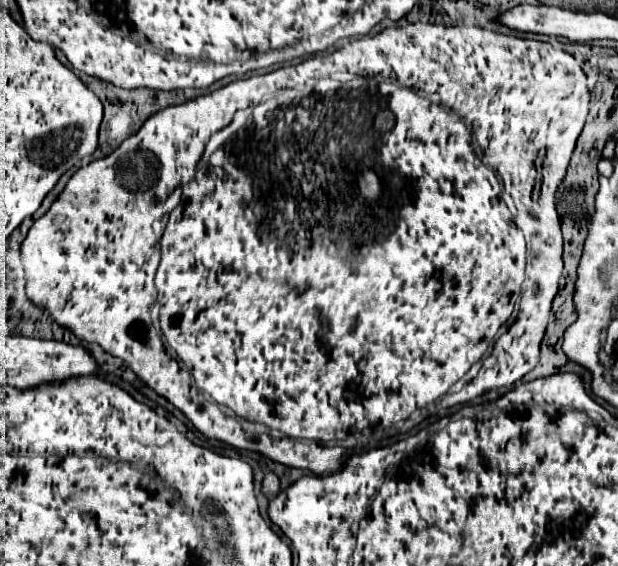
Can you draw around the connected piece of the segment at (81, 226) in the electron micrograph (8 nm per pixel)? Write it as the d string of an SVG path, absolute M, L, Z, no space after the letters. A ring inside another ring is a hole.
M417 22L417 24L387 28L387 30L375 34L375 36L371 36L371 38L361 38L361 40L357 40L357 42L343 44L339 50L335 50L335 52L331 52L331 54L317 54L297 65L283 66L283 68L279 68L279 70L263 75L253 75L247 78L247 80L237 80L237 82L227 84L227 86L223 86L223 88L219 88L219 90L213 90L213 92L209 92L209 94L197 96L195 100L189 100L189 102L185 102L185 104L169 106L169 108L153 114L151 118L147 118L147 122L141 126L141 130L135 132L133 136L129 136L127 140L123 140L123 144L121 144L113 154L109 154L107 158L101 158L101 160L93 160L91 164L79 168L79 170L71 176L71 180L67 182L67 186L65 186L65 190L61 192L61 196L53 202L53 206L49 208L49 212L47 212L43 218L35 220L35 224L31 226L27 238L25 238L23 244L21 244L21 260L23 260L23 266L25 266L25 274L27 274L27 296L29 296L31 302L35 302L35 304L39 304L39 306L45 306L45 308L51 312L51 316L53 316L61 326L69 328L75 336L79 336L79 338L83 338L83 340L87 340L87 342L91 342L91 344L97 342L97 344L101 344L105 350L109 350L113 356L119 356L121 360L125 360L125 364L131 366L133 372L135 372L147 386L151 386L157 394L165 396L171 404L175 404L175 406L193 422L193 426L195 426L201 434L205 434L207 438L221 440L221 442L225 442L225 444L229 444L229 446L235 446L235 448L241 448L241 450L243 450L243 448L245 448L245 450L255 450L255 452L265 454L267 458L271 458L271 460L275 460L275 462L281 462L281 464L285 464L285 466L291 466L291 468L307 468L307 470L311 470L313 474L319 474L319 476L321 476L321 474L331 474L331 472L339 470L341 459L346 453L346 450L339 445L327 446L327 444L321 444L321 442L345 440L349 434L363 434L363 430L367 432L367 430L375 430L375 428L389 428L389 426L393 426L395 422L409 418L409 414L411 414L413 410L425 408L427 404L431 404L431 402L435 402L437 398L441 398L441 396L449 390L449 386L455 384L455 382L471 368L471 364L475 364L477 360L481 360L481 356L483 356L485 350L487 350L489 340L495 336L495 332L499 330L499 326L505 324L507 318L509 318L509 314L513 312L513 306L515 306L515 302L517 302L517 298L519 298L519 292L521 292L521 310L519 310L519 314L517 314L517 320L509 326L509 330L507 330L505 334L499 336L499 346L493 346L493 352L483 360L483 368L479 370L479 378L475 378L477 382L473 380L473 382L465 384L465 394L467 394L467 398L473 399L477 398L479 394L491 390L491 388L511 386L511 384L515 384L517 380L521 380L531 368L535 368L535 364L537 364L537 360L539 360L539 344L541 344L541 340L543 340L543 332L545 332L545 326L547 326L547 322L549 322L551 300L553 300L553 296L557 294L559 270L563 270L563 260L561 260L563 238L561 238L561 230L559 230L559 214L557 214L557 210L555 210L555 192L557 192L557 186L561 184L561 180L563 180L563 176L565 176L565 170L567 170L569 158L571 158L571 154L573 154L577 136L579 136L581 130L583 130L583 124L585 124L585 118L587 118L587 112L589 112L589 104L591 104L591 94L589 94L587 78L585 78L581 66L575 62L575 58L573 58L571 54L567 54L567 52L563 52L563 50L559 50L559 48L553 48L553 46L547 44L547 42L537 42L537 40L529 40L529 38L517 38L517 36L505 36L505 34L495 34L495 32L481 30L481 28L473 28L473 26L471 26L471 28L455 28L455 26L439 26L439 24L423 24L423 22ZM457 116L467 118L467 120L471 122L471 126L473 126L472 146L471 132L467 130L467 126L463 124L463 120L457 118ZM389 134L391 134L391 146L393 146L393 142L395 142L397 154L401 154L401 156L389 156L391 160L385 156L385 142L389 142ZM218 136L224 140L224 149L228 160L209 160L209 162L205 164L205 168L203 168L203 166L197 166L199 160L201 160L201 156L203 156L203 152L205 152L207 142L209 142L212 137ZM145 168L163 168L163 170L159 170L159 172L163 174L163 178L159 178L159 182L155 182L155 184L149 180L147 192L145 192ZM185 182L189 182L189 186L185 186L185 202L181 202L181 186L183 186ZM155 300L157 304L161 304L160 326L163 334L165 334L165 340L175 348L177 360L191 370L197 386L193 384L191 374L189 374L187 370L183 370L183 368L177 364L177 360L171 360L171 358L169 358L169 354L165 352L165 344L163 344L159 332L157 332L157 330L153 328L153 324L151 324L151 308L153 308ZM201 390L203 390L207 396L211 396L217 404L225 404L225 406L229 406L231 410L235 410L235 412L237 412L241 418L245 418L247 422L261 422L261 424L265 424L265 426L269 426L269 428L279 430L283 436L281 436L281 438L273 438L273 436L269 436L269 434L249 436L241 422L237 422L235 418L223 414L223 412L219 410L219 406L217 406L215 402L207 400L207 396L205 396ZM297 438L307 438L307 440L313 440L313 442L311 442L311 444L301 444Z

